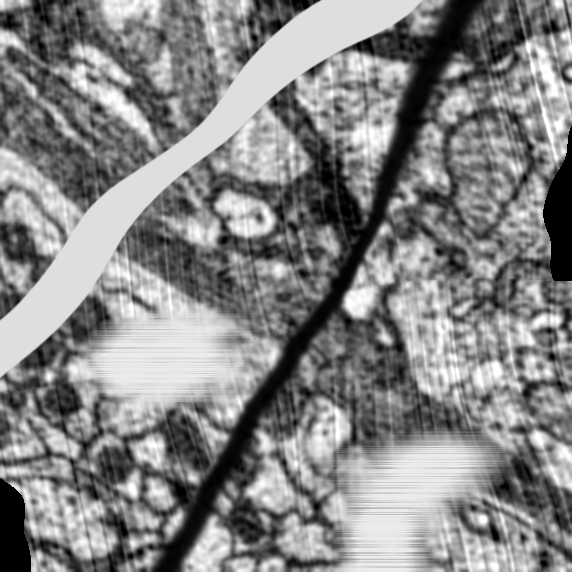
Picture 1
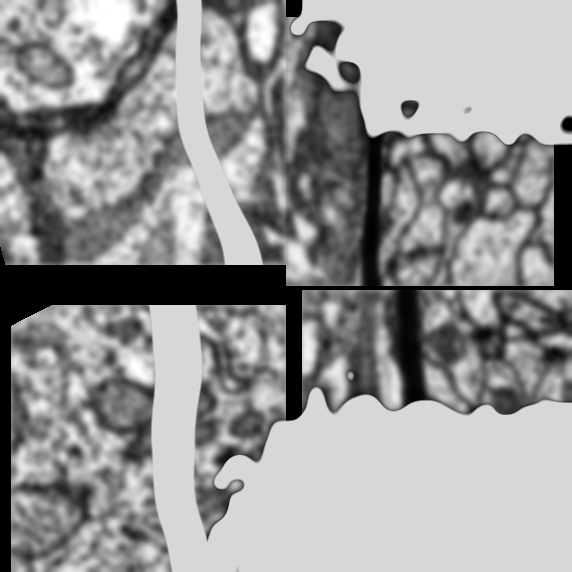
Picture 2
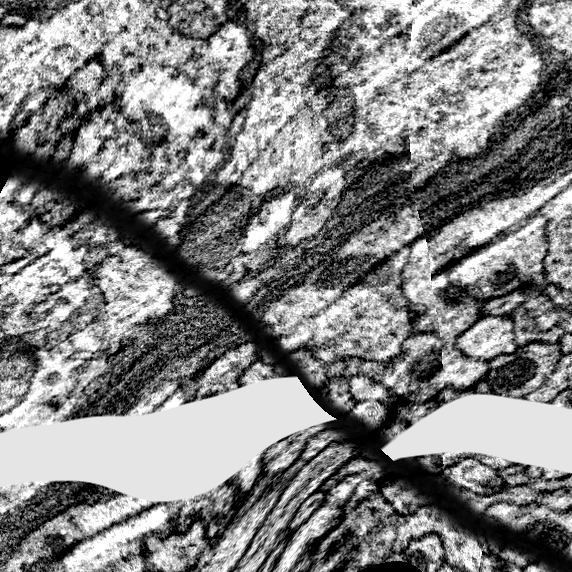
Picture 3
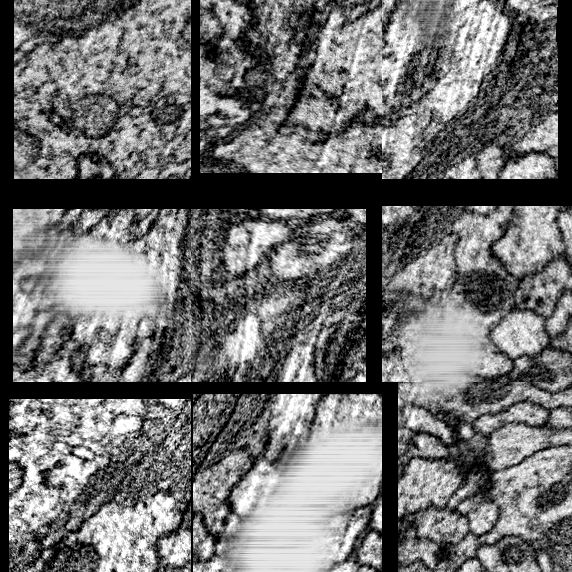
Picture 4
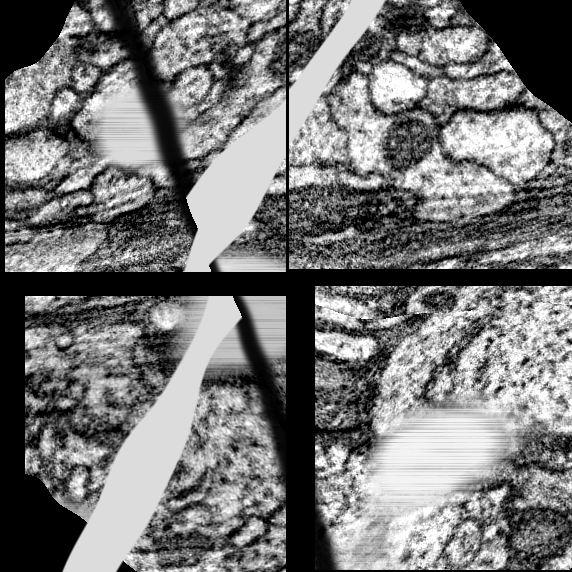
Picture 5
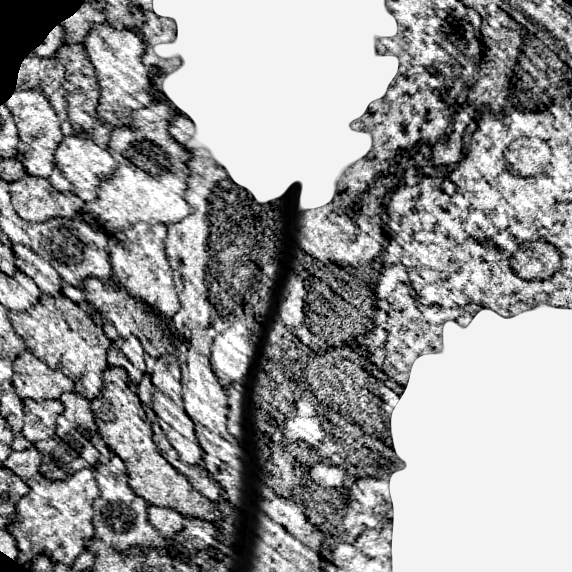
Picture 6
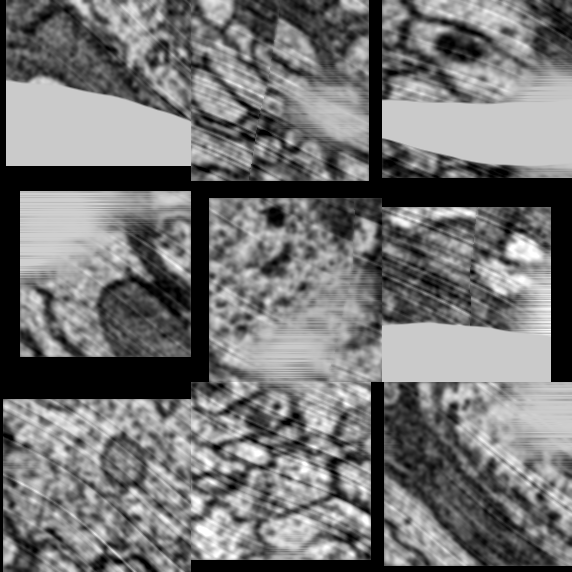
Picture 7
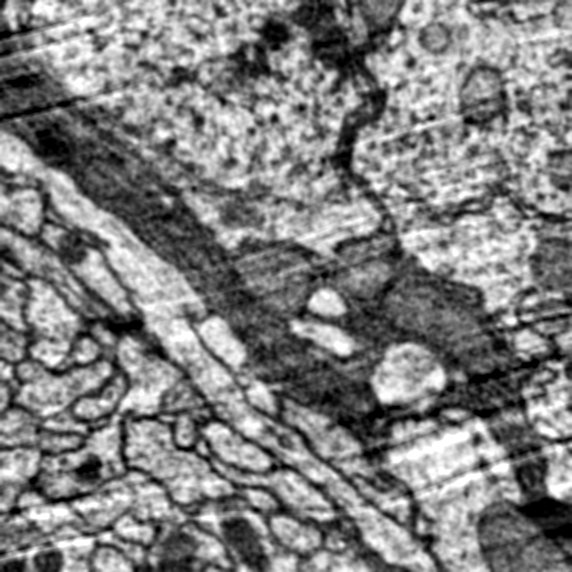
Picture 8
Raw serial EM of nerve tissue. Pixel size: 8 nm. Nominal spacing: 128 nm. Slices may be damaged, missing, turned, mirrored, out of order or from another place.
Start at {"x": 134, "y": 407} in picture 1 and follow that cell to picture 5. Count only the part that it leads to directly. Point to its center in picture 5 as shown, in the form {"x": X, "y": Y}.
{"x": 407, "y": 151}

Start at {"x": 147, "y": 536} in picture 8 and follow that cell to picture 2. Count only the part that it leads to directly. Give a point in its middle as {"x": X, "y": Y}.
{"x": 483, "y": 260}

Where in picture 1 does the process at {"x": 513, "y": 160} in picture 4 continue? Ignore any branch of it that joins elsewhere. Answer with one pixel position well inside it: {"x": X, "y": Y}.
{"x": 37, "y": 260}

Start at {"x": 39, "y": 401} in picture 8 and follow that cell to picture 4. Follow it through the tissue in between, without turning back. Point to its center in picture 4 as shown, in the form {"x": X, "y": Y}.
{"x": 475, "y": 389}

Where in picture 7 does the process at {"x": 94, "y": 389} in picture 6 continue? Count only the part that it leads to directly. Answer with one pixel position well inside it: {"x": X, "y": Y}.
{"x": 298, "y": 478}

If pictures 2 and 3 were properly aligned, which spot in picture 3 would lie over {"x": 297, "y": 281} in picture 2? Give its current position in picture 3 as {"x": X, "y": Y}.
{"x": 227, "y": 269}

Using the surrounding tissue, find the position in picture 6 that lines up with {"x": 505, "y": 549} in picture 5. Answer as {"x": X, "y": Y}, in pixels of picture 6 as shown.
{"x": 541, "y": 101}

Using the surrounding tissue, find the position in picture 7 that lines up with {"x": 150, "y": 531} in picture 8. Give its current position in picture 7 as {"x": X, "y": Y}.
{"x": 349, "y": 555}

